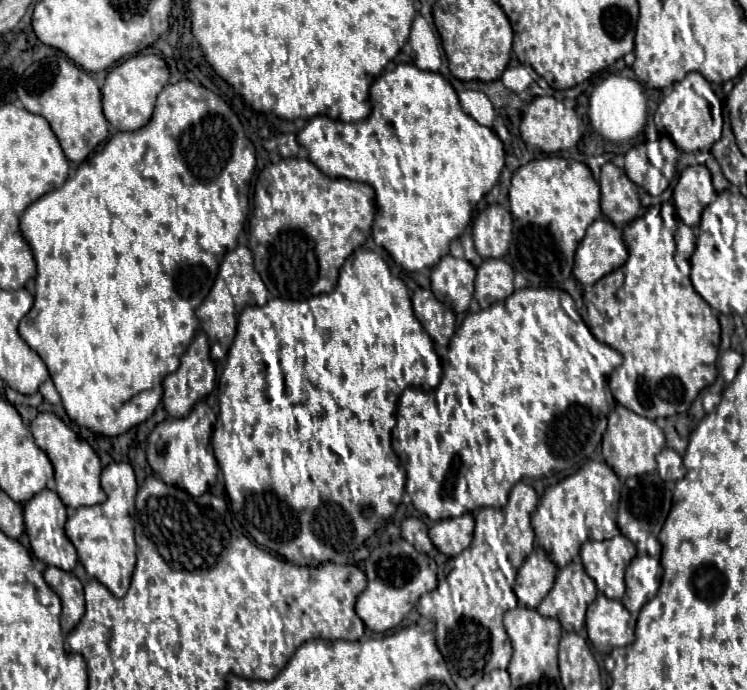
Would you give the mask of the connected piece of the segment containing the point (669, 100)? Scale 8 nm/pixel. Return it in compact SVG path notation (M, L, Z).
M690 72L682 81L675 83L673 90L664 96L653 119L658 132L661 135L671 136L671 140L681 152L695 152L710 149L721 138L722 111L723 102L716 95L713 85L700 73Z

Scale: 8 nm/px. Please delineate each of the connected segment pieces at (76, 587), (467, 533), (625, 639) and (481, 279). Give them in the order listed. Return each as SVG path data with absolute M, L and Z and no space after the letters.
M47 566L43 572L47 584L57 592L63 604L63 614L61 614L61 628L63 634L69 634L75 624L81 620L85 612L85 598L83 598L83 584L73 576L71 572L65 572L55 566Z
M463 514L459 518L449 518L449 520L437 522L429 530L429 538L439 552L443 552L447 556L457 556L471 544L473 526L475 526L473 516Z
M601 592L587 608L587 637L599 652L609 654L611 648L632 644L635 640L635 625L636 620L619 600L611 600Z
M489 258L477 268L475 278L475 298L481 308L491 306L493 302L505 300L513 288L513 268L505 260Z

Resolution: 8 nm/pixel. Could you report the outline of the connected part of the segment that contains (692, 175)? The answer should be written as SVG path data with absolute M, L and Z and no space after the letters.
M703 165L690 166L681 172L673 190L673 204L687 226L697 226L701 212L716 198L712 177Z

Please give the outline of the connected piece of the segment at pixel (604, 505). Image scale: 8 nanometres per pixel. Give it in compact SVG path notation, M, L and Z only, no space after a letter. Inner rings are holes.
M591 460L575 474L567 476L555 486L549 486L531 516L531 524L541 548L549 552L549 558L561 568L579 554L585 540L606 540L620 534L616 524L619 506L619 476L607 462Z

